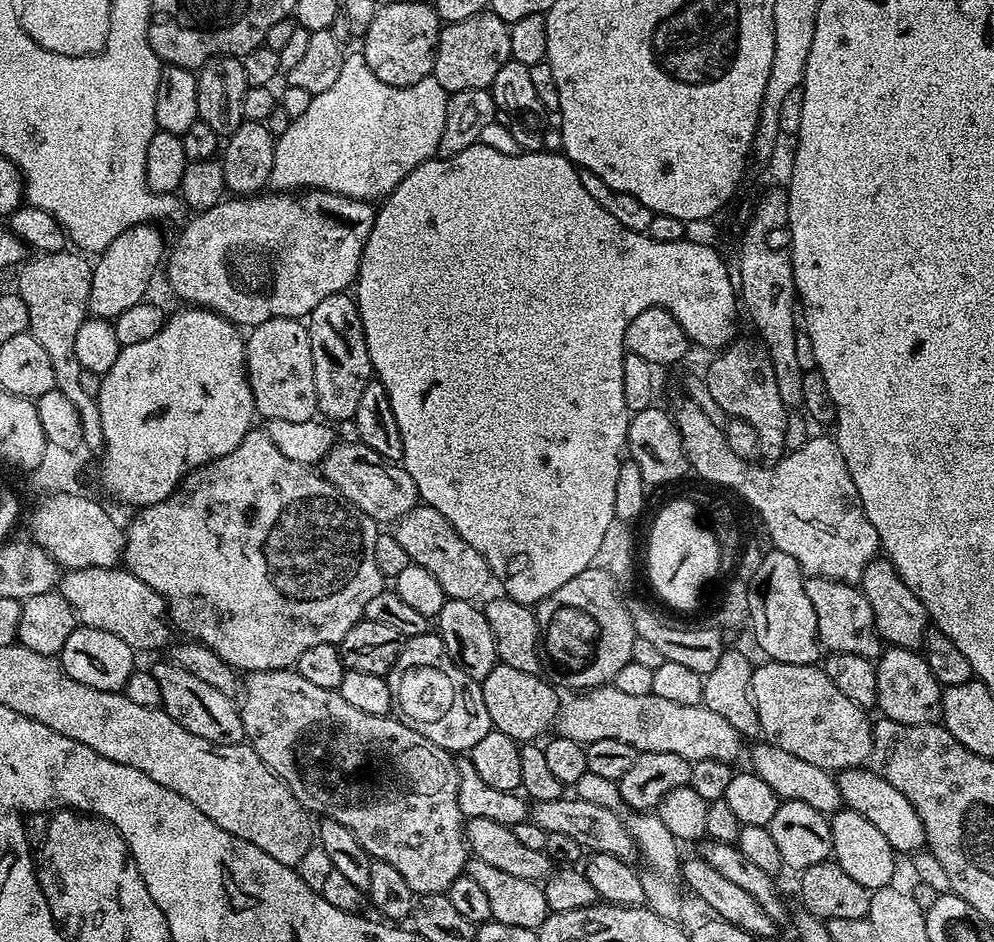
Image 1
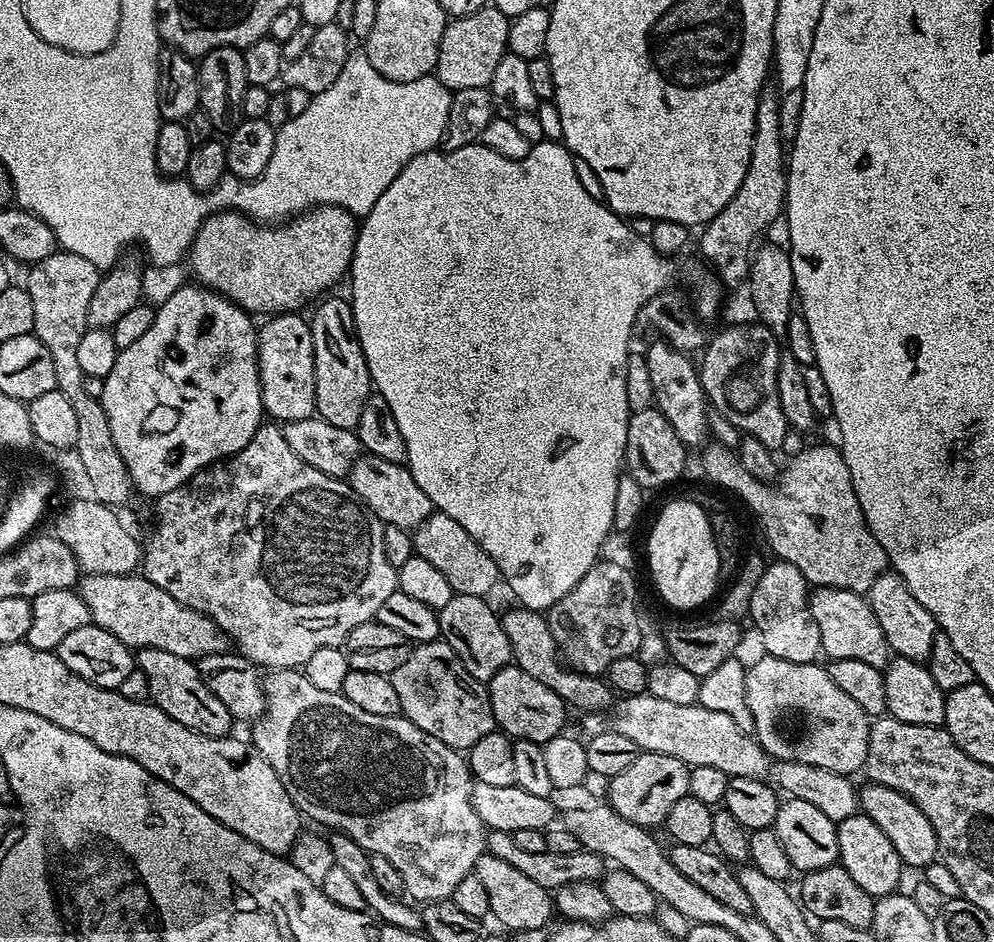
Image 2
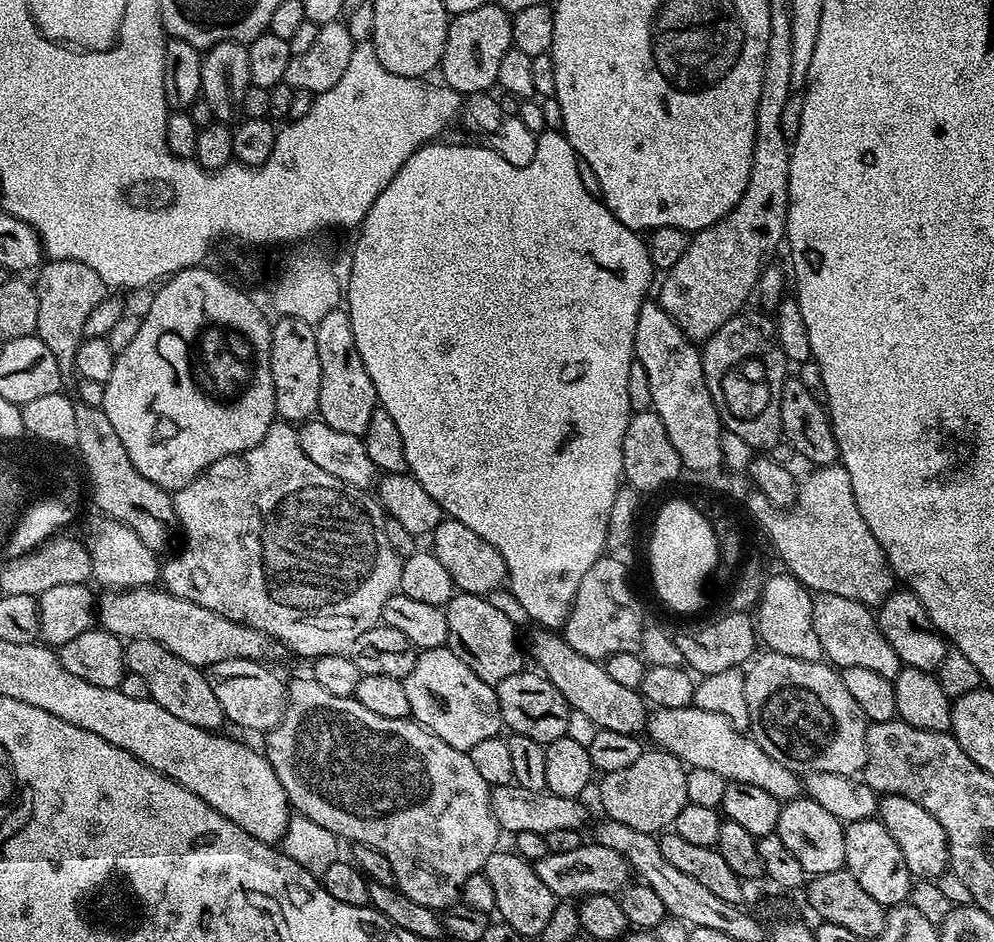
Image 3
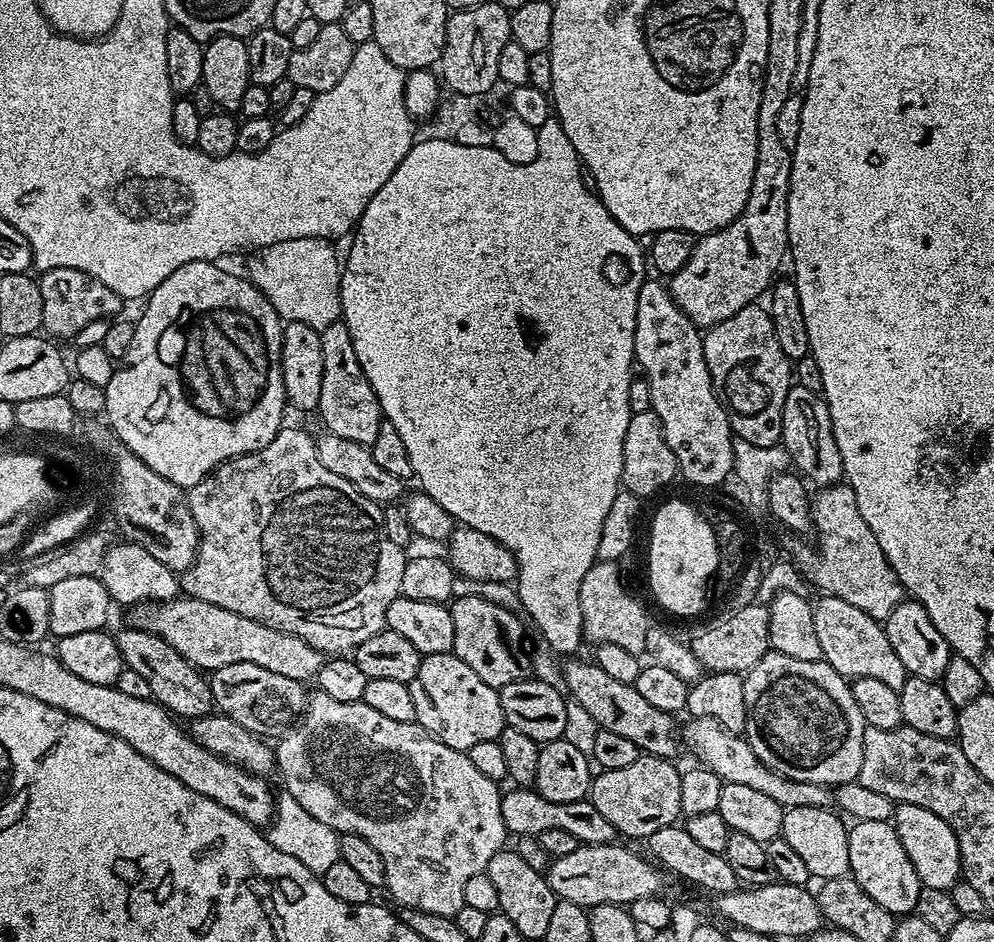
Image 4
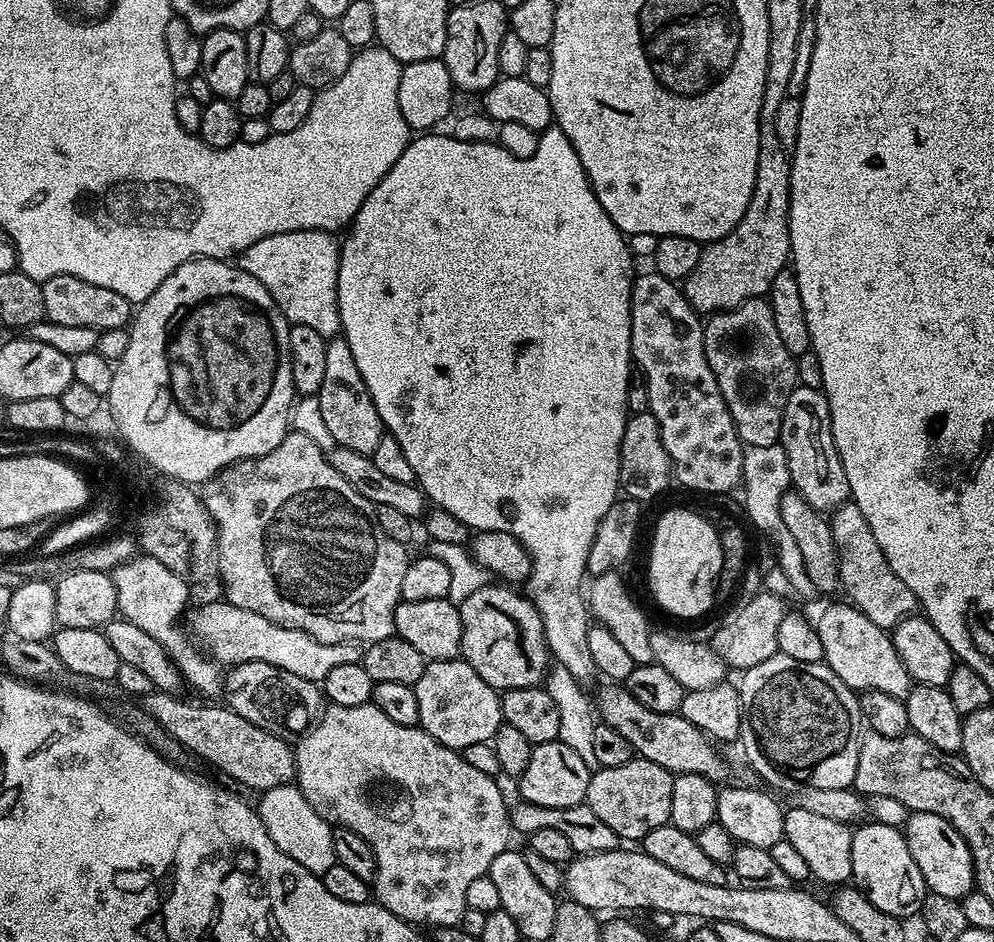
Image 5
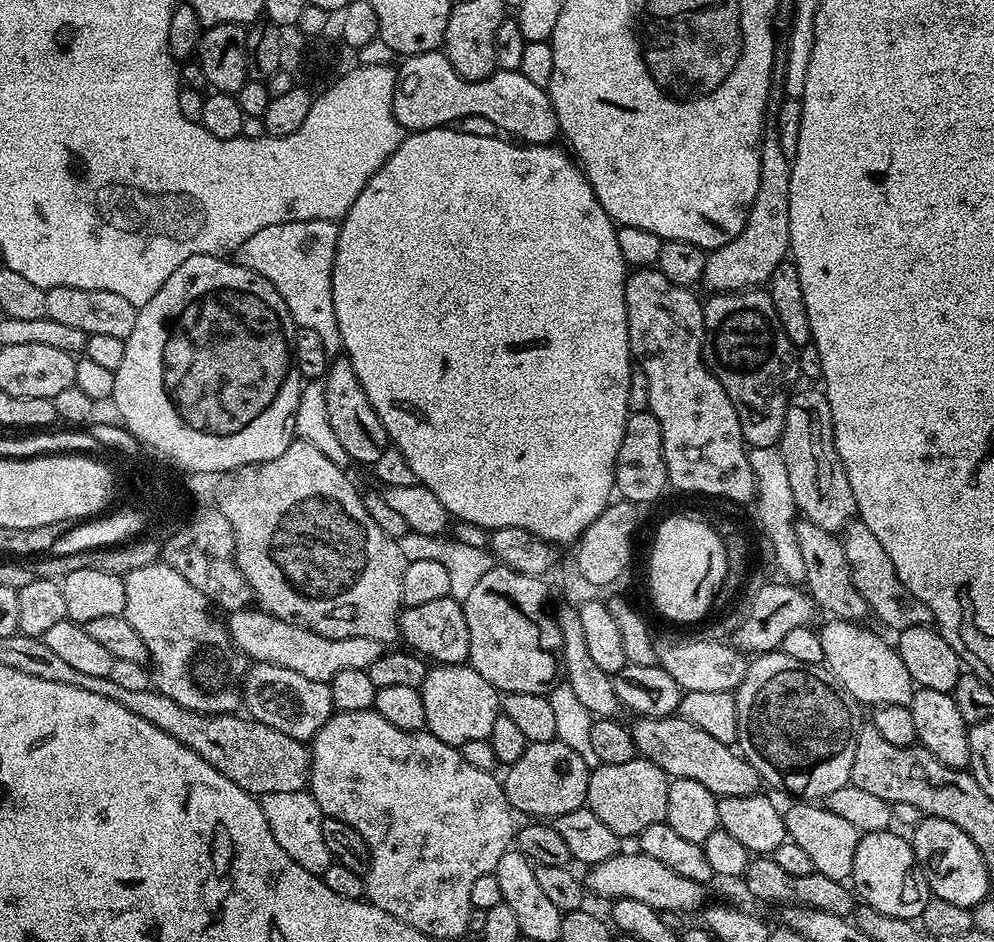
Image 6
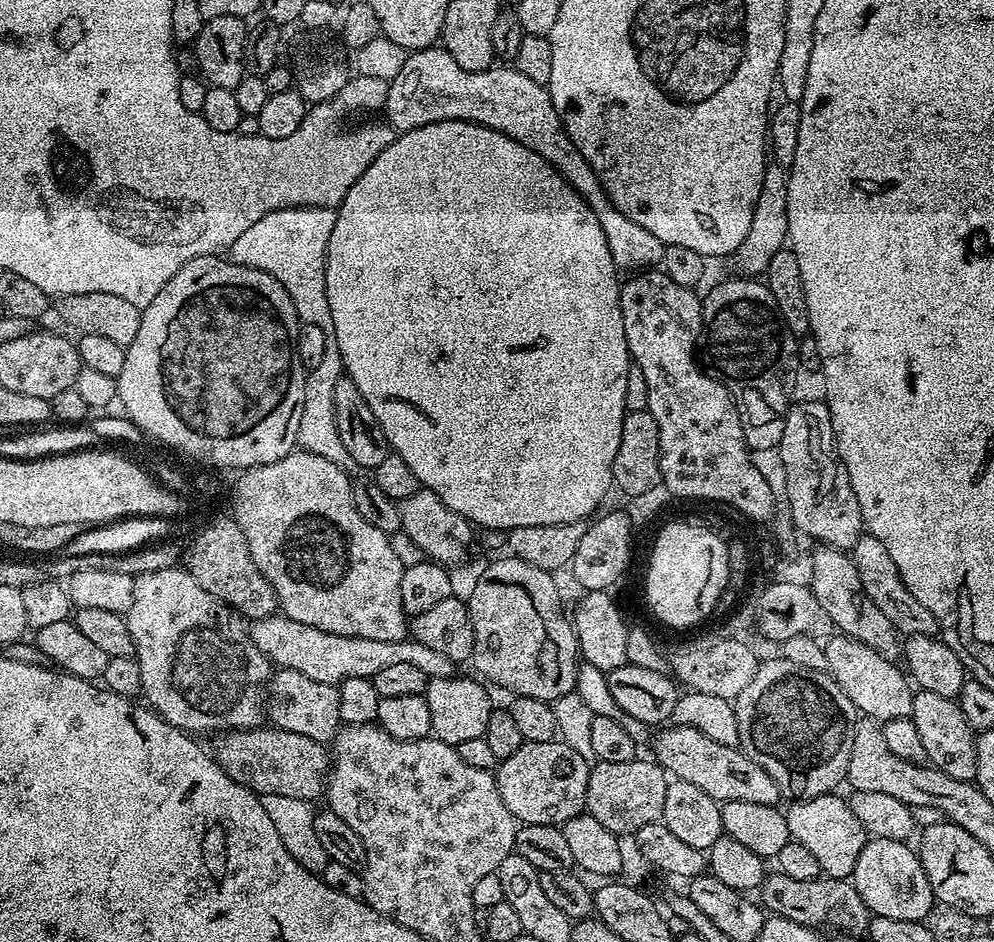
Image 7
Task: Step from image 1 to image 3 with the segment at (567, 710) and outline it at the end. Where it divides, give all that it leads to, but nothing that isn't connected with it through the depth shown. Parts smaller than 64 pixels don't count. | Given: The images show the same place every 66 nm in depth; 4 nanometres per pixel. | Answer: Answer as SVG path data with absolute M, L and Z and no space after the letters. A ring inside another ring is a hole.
M695 706L691 708L658 708L648 717L646 736L653 740L657 749L669 752L683 760L688 768L701 768L702 770L718 770L722 778L733 784L749 784L750 786L762 786L766 794L774 794L774 798L781 802L799 800L802 796L802 780L799 775L782 766L782 762L774 762L762 746L753 740L748 732L740 732L722 714L710 714L710 710L702 710Z

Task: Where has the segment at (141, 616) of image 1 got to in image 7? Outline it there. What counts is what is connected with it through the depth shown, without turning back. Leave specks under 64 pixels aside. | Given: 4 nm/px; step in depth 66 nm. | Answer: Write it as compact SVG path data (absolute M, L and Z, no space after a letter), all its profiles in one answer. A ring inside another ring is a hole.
M273 614L261 620L251 621L250 631L254 638L254 646L258 646L258 650L262 650L262 654L266 654L266 658L271 660L277 669L298 670L298 674L306 674L306 678L314 678L314 682L339 686L346 678L371 680L374 674L386 670L389 666L418 666L418 670L422 670L422 674L426 674L429 680L446 678L454 672L454 661L446 658L446 654L437 654L435 650L430 650L430 646L422 646L422 642L411 638L378 642L378 638L354 638L342 634L330 634L326 630L318 630L318 626L306 626L306 622L294 622L283 614Z

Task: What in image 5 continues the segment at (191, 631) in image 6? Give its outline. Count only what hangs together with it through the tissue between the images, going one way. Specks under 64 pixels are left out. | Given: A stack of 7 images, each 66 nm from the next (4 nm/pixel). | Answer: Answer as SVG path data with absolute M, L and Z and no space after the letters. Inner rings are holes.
M143 554L136 555L133 560L127 560L122 566L115 568L110 575L114 582L114 590L118 594L116 606L119 615L125 620L134 622L134 626L146 630L146 634L150 634L150 638L158 638L160 645L167 650L168 657L178 666L183 683L187 687L189 684L194 691L201 692L204 695L201 697L215 697L212 695L215 692L217 695L222 688L221 669L207 655L197 651L182 628L182 633L180 633L180 628L176 625L176 619L180 615L181 619L189 607L189 581L174 574L174 570L166 570L166 566L162 566L162 562L158 562L158 558Z

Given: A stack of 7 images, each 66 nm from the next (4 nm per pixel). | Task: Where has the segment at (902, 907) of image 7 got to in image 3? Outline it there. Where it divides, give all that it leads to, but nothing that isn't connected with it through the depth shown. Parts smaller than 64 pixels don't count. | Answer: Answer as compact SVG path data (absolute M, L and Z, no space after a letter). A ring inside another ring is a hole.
M879 819L853 820L844 829L846 838L846 858L844 859L846 871L858 878L858 886L874 898L874 902L885 906L905 903L912 892L914 877L912 871L906 866L906 858L890 838L890 830L880 823Z

